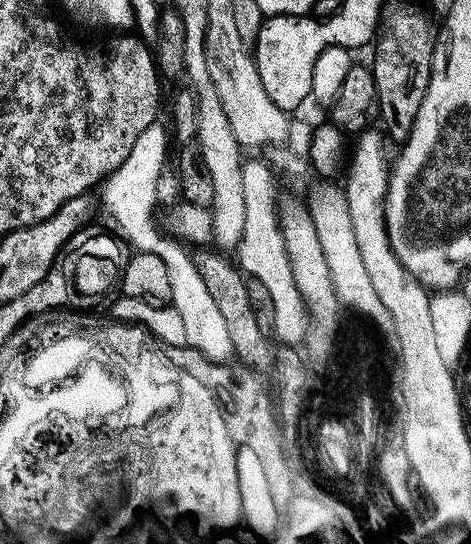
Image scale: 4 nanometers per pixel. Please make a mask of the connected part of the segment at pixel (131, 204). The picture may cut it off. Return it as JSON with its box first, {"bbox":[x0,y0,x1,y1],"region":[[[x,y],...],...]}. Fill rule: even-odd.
{"bbox":[101,125,234,362],"region":[[[155,125],[144,128],[128,160],[124,160],[124,164],[120,164],[120,168],[105,179],[101,187],[102,202],[106,205],[107,212],[126,229],[125,241],[131,247],[134,245],[135,251],[155,254],[164,260],[168,268],[168,280],[172,280],[170,302],[184,320],[184,329],[188,335],[186,345],[204,352],[204,356],[208,356],[213,362],[229,362],[234,349],[232,340],[228,340],[228,327],[224,325],[208,288],[204,288],[204,280],[200,280],[200,272],[193,257],[182,251],[184,246],[181,241],[175,240],[169,233],[161,234],[157,224],[153,222],[154,205],[158,202],[158,177],[161,176],[162,165],[166,162],[166,138],[168,142],[166,128],[164,130]]]}

